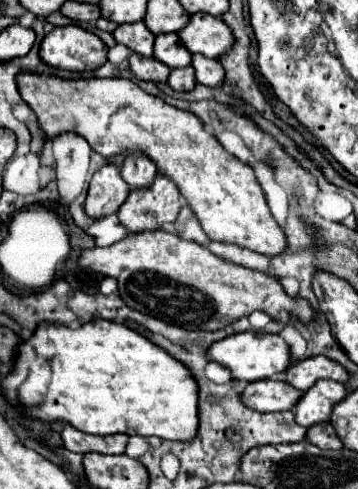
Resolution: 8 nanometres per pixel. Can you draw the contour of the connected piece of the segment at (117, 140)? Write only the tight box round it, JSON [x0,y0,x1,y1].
[16,71,286,257]

